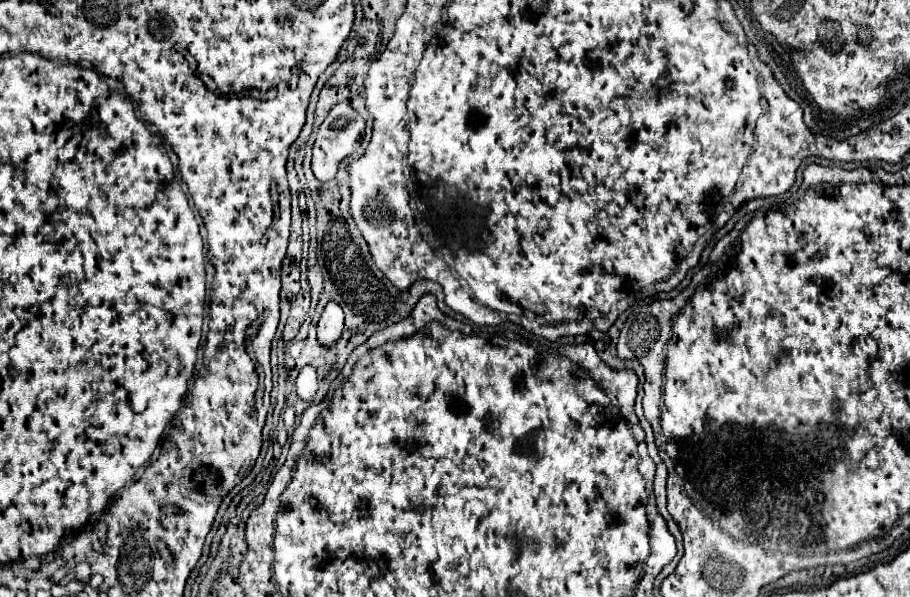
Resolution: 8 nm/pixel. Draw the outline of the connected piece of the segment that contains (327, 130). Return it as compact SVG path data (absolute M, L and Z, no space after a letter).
M336 104L330 110L328 118L322 122L322 126L318 130L318 138L312 148L312 172L320 182L328 182L336 176L340 162L346 156L350 156L354 148L358 148L362 144L364 130L366 130L366 120L350 104Z

